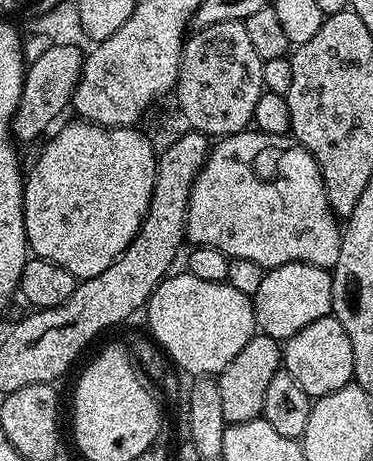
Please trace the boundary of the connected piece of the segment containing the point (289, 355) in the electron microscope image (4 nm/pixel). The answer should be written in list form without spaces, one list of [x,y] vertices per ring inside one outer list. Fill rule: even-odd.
[[[331,316],[314,320],[314,324],[306,324],[302,332],[283,343],[282,366],[290,372],[290,376],[294,376],[294,380],[298,380],[298,384],[302,384],[308,397],[313,400],[349,385],[353,381],[354,348],[350,348],[346,328],[342,328],[342,324]]]

